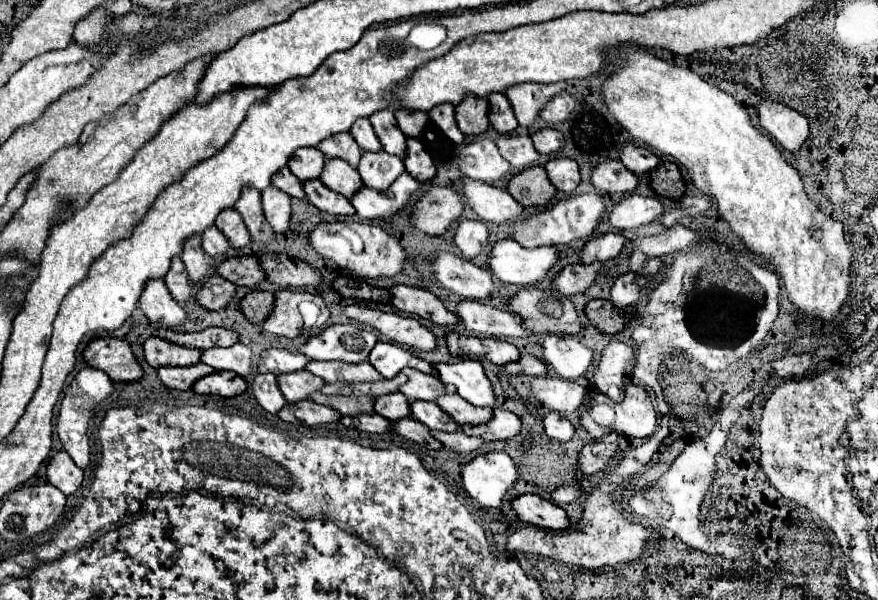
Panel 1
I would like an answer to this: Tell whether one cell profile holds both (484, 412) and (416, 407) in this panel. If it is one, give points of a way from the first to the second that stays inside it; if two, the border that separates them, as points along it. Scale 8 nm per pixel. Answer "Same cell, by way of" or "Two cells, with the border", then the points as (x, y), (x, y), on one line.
Two cells, with the border (435, 401), (444, 413), (449, 414), (461, 426)

